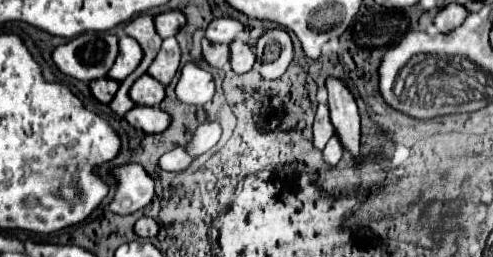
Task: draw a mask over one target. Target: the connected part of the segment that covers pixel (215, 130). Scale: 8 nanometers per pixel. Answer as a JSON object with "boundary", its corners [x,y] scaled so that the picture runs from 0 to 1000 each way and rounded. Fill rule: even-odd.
{"boundary":[[[418,471],[418,479],[410,479],[410,486],[398,502],[389,549],[381,556],[385,595],[389,595],[394,611],[402,611],[402,603],[426,588],[426,580],[442,556],[446,525],[450,525],[450,494],[446,494],[442,471]]]}

